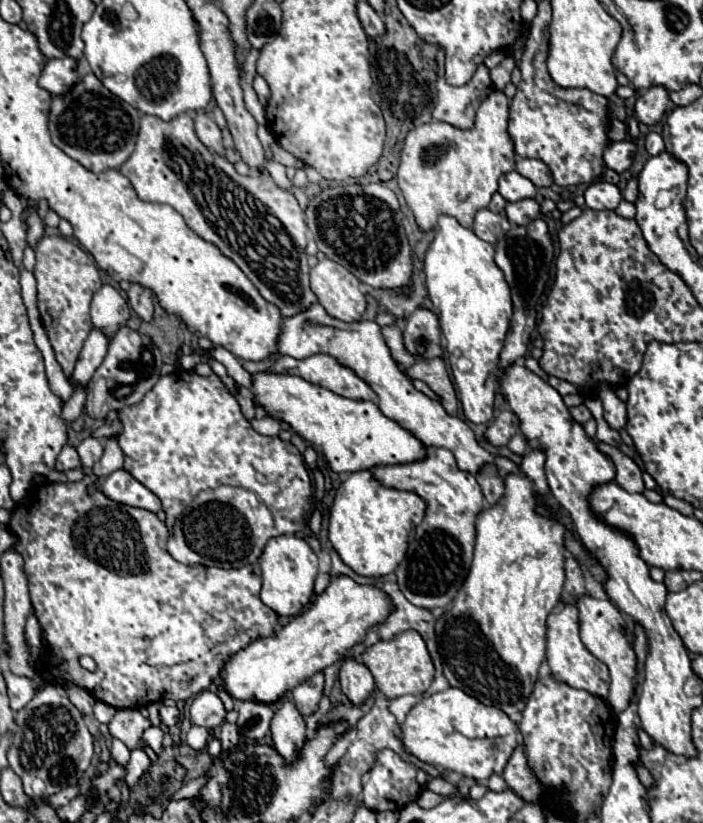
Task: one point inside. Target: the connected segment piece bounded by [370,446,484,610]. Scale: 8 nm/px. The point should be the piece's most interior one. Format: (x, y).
(440, 553)

